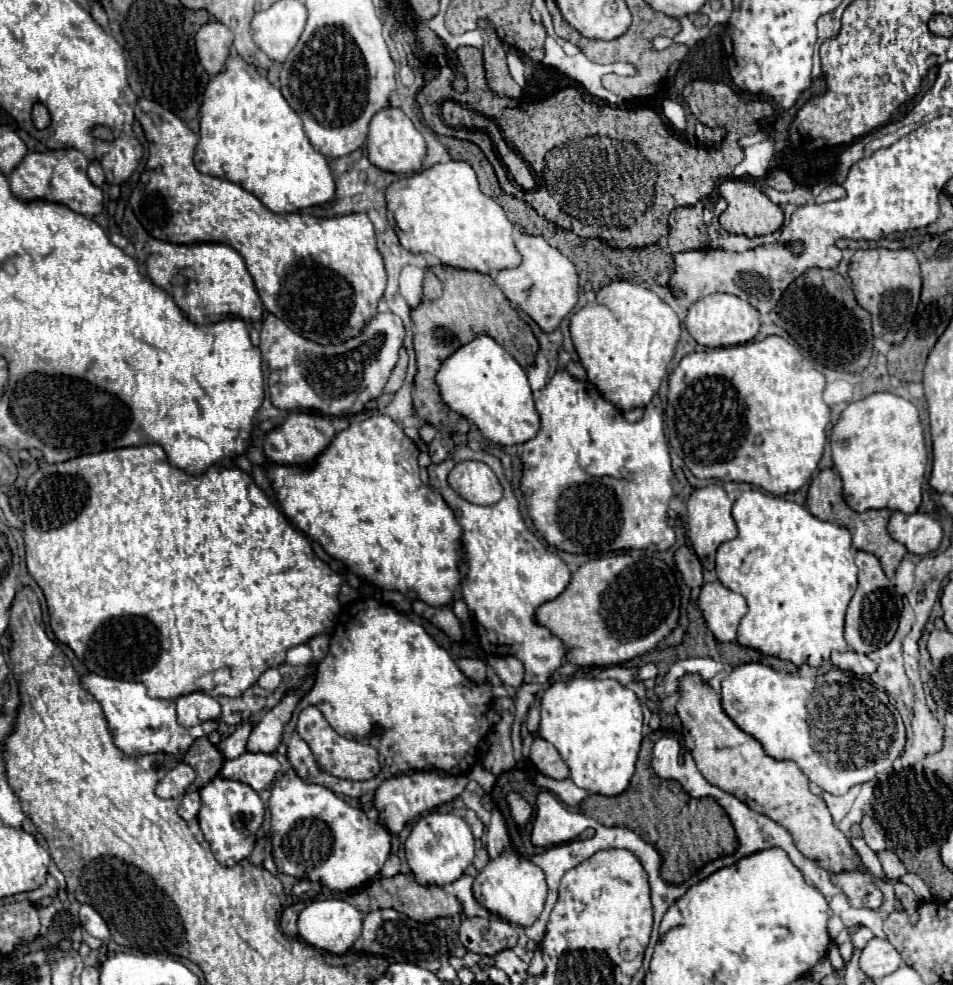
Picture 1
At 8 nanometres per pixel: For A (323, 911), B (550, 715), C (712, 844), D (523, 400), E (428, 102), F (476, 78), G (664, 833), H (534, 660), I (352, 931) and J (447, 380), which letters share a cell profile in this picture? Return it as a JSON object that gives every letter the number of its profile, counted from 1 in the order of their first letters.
{"A":1,"B":2,"C":3,"D":4,"E":5,"F":5,"G":3,"H":6,"I":1,"J":4}

